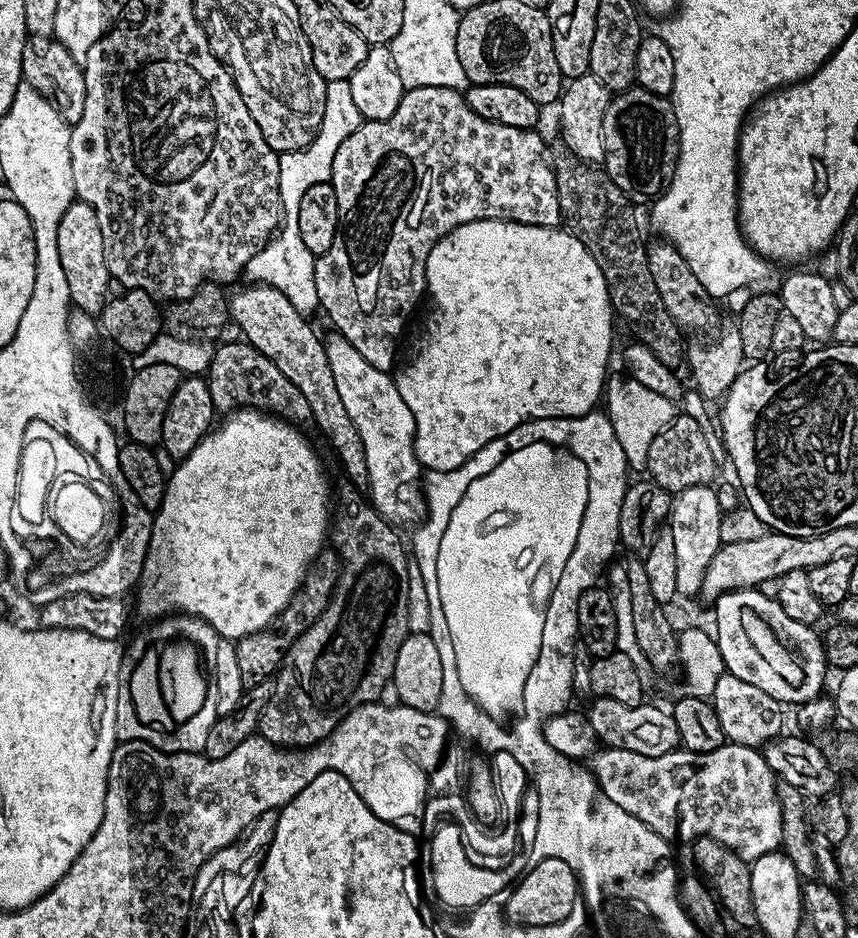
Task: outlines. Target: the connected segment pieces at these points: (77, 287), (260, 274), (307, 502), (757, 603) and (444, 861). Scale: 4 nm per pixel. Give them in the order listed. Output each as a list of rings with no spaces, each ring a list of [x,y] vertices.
[[[77,199],[62,214],[62,222],[58,222],[58,258],[62,262],[62,271],[66,273],[66,283],[70,285],[72,307],[99,317],[104,305],[110,299],[108,287],[114,281],[106,262],[106,246],[102,242],[102,225],[98,223],[98,214],[94,214],[94,206]]]
[[[347,80],[328,81],[328,110],[324,121],[320,124],[318,134],[304,148],[293,152],[280,153],[278,162],[278,190],[282,198],[283,221],[268,245],[250,262],[246,262],[243,275],[254,284],[269,284],[274,290],[286,294],[290,298],[290,306],[305,314],[312,314],[320,308],[318,290],[314,286],[314,270],[316,256],[302,242],[302,234],[298,234],[298,206],[302,206],[302,194],[310,190],[310,186],[329,183],[332,179],[334,154],[338,154],[338,146],[358,130],[362,122],[360,112],[352,104],[350,86]]]
[[[241,408],[225,415],[221,420],[224,421],[221,424],[219,421],[208,435],[202,438],[202,442],[198,442],[194,450],[190,450],[186,459],[175,465],[176,469],[173,472],[171,469],[167,477],[164,497],[152,518],[150,542],[146,550],[142,574],[134,589],[134,597],[136,596],[137,610],[148,619],[148,622],[167,617],[175,610],[180,614],[196,616],[205,625],[209,624],[217,632],[215,633],[217,637],[235,642],[267,628],[277,616],[283,613],[284,609],[296,599],[297,592],[305,583],[304,575],[313,567],[316,556],[326,548],[326,541],[330,536],[328,476],[324,473],[324,464],[320,461],[319,454],[312,449],[311,442],[300,433],[303,431],[297,425],[254,408]]]
[[[735,588],[714,601],[714,635],[725,669],[734,674],[734,678],[742,678],[742,682],[766,690],[770,698],[785,706],[812,700],[825,691],[824,675],[830,672],[821,633],[811,624],[794,622],[775,598],[760,591],[764,590]]]
[[[528,788],[525,789],[523,794],[523,802],[520,805],[519,812],[519,822],[516,825],[516,831],[518,834],[518,841],[520,851],[513,853],[511,858],[504,864],[504,868],[492,868],[496,866],[489,866],[486,864],[476,864],[480,866],[474,866],[470,861],[471,857],[469,851],[465,846],[465,841],[462,839],[462,833],[459,825],[452,822],[452,824],[447,824],[447,822],[442,822],[438,827],[431,833],[429,837],[430,846],[426,848],[426,860],[428,856],[428,862],[430,864],[430,876],[432,878],[432,886],[439,898],[439,900],[446,906],[454,908],[456,910],[462,910],[462,912],[468,912],[481,905],[482,902],[486,902],[487,898],[493,897],[494,894],[502,889],[506,889],[512,883],[515,883],[519,879],[521,873],[528,865],[528,854],[534,848],[534,841],[536,834],[538,834],[538,811],[539,811],[539,801],[538,794],[535,789]]]

